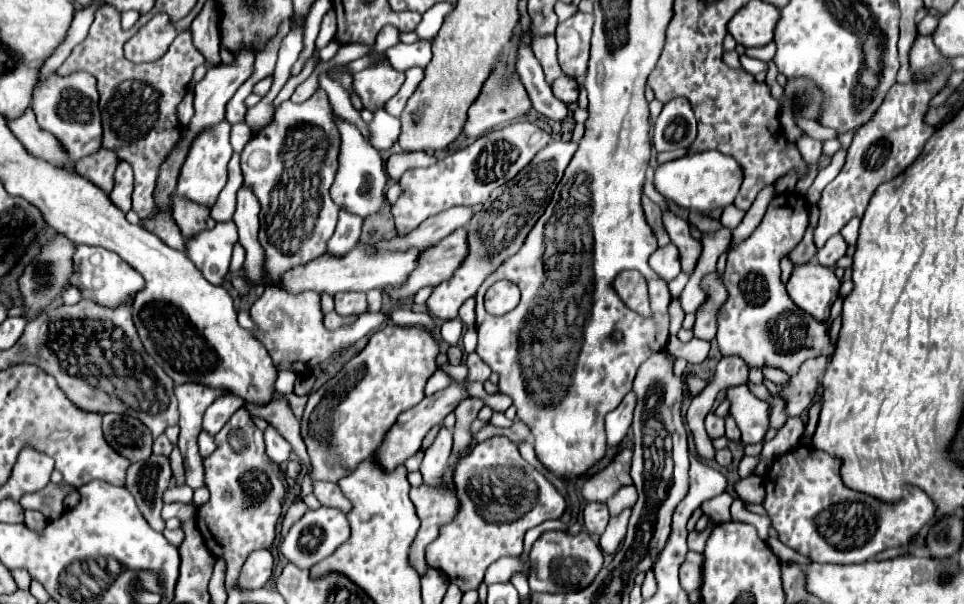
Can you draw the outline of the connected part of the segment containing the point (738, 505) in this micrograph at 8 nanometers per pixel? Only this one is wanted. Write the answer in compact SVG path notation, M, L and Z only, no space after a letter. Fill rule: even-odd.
M734 498L730 512L732 512L732 520L736 520L736 522L748 522L748 524L754 524L754 526L756 526L756 530L758 530L758 534L760 534L760 538L764 538L764 540L768 538L770 518L762 518L762 516L758 516L758 514L754 514L754 512L746 510L746 506L744 506L744 502L742 502L740 498ZM762 524L764 524L764 528L758 528L758 526L762 526Z

